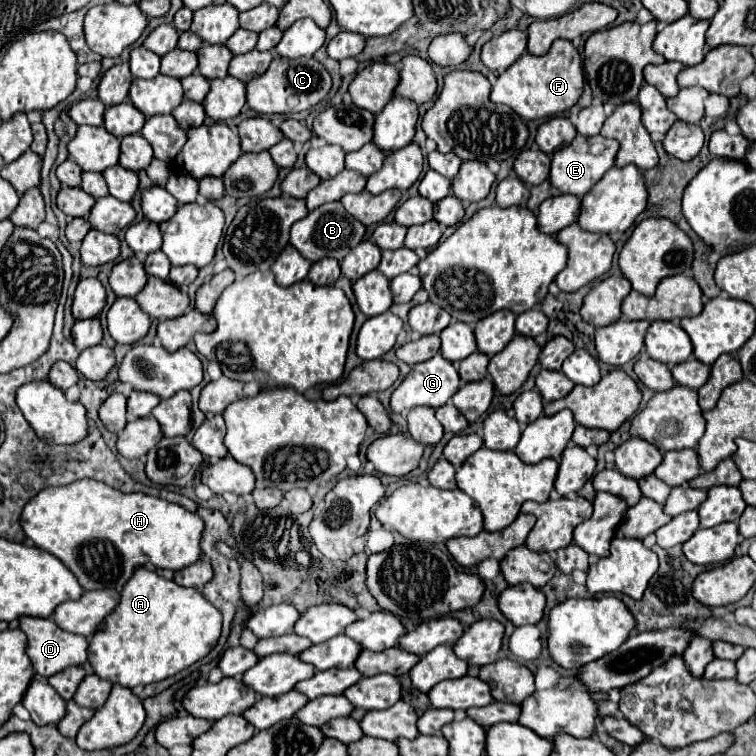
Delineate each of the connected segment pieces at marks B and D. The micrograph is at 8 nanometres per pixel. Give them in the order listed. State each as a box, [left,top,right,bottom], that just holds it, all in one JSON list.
[[290,201,366,261],[18,617,88,677]]

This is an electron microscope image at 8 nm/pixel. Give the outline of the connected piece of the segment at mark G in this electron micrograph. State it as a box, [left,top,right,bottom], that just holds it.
[390,353,460,413]

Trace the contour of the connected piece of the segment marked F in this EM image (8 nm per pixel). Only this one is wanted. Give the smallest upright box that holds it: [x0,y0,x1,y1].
[490,39,584,119]

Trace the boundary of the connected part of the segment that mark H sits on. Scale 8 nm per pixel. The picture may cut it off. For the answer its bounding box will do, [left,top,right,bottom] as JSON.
[22,479,204,591]

